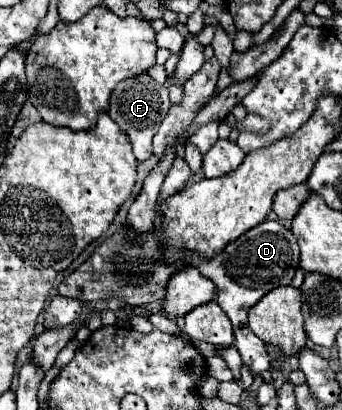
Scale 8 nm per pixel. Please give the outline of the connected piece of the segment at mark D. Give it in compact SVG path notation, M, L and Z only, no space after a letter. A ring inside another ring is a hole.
M266 220L260 226L248 230L242 238L230 242L222 254L210 260L194 258L194 254L188 254L188 264L192 264L204 276L216 282L216 304L220 304L220 308L226 312L228 320L234 326L234 346L238 348L242 362L250 366L256 374L268 370L268 354L264 342L248 328L248 310L270 290L278 286L288 286L298 270L298 260L300 250L292 230L284 228L280 222L274 220Z

